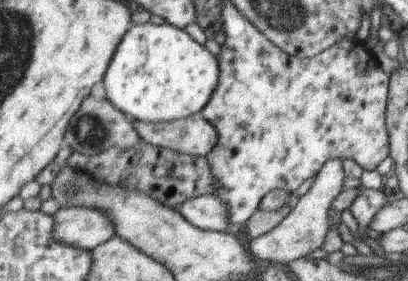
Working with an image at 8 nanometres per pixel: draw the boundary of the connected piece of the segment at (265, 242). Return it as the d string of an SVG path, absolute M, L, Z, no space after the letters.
M330 159L316 174L309 189L298 197L295 205L283 217L283 220L264 235L249 239L249 254L260 264L285 265L290 260L307 256L321 247L326 232L331 227L331 201L339 194L342 187L343 170L340 159Z

